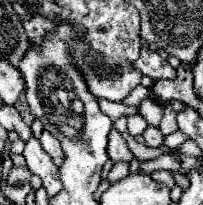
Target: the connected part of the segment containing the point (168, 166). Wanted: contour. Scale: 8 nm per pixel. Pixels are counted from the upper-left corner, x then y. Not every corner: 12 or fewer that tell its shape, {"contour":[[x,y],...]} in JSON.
{"contour":[[163,154],[155,160],[143,162],[141,172],[171,170],[187,174],[173,154]]}

